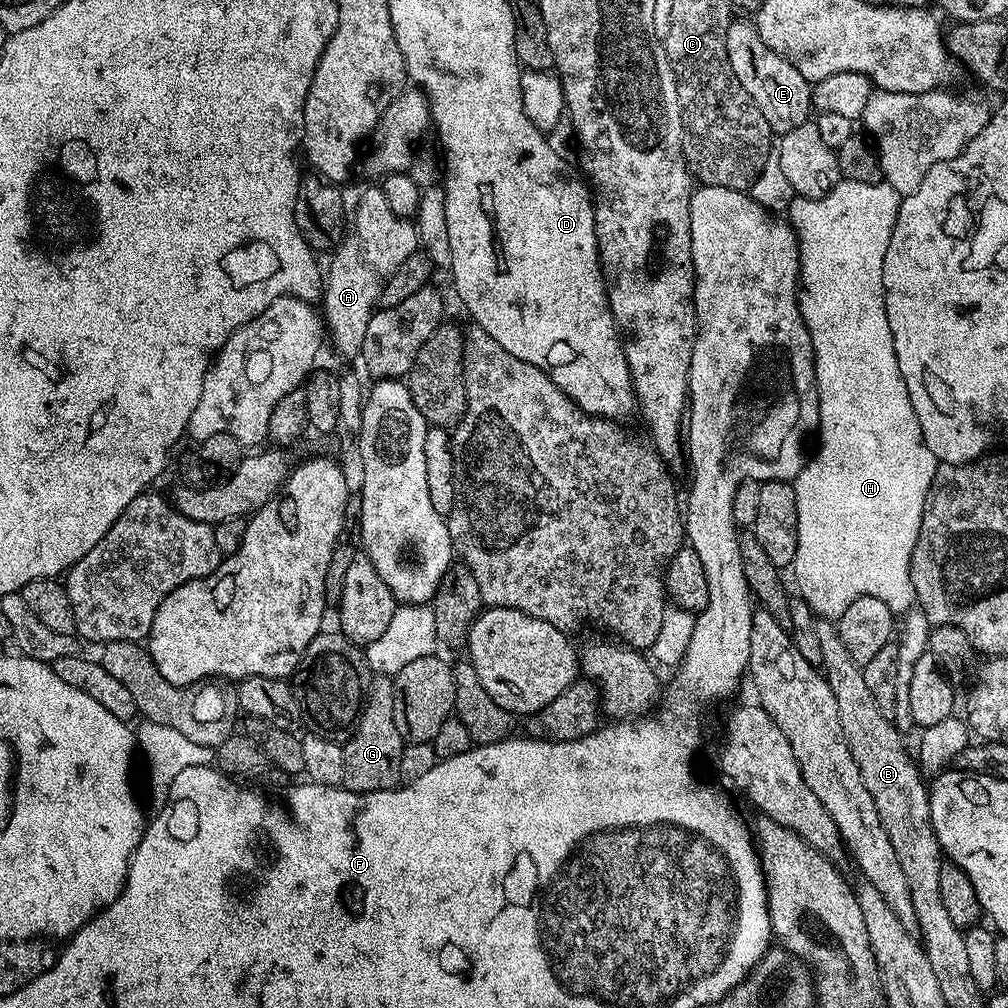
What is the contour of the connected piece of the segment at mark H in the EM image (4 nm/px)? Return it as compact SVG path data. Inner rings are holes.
M840 179L822 198L811 200L805 196L793 195L786 213L787 223L791 224L796 241L800 244L800 309L806 322L806 330L810 334L810 342L814 346L814 366L816 367L816 385L820 395L820 449L816 457L809 459L794 481L796 501L798 502L798 550L792 563L791 575L796 575L796 584L800 587L799 595L807 600L817 617L839 621L840 616L854 602L863 596L878 598L890 606L893 614L903 614L916 604L914 582L910 578L910 558L912 545L918 538L920 523L924 517L924 505L928 502L928 492L932 488L932 479L938 467L934 454L926 446L922 438L922 426L918 426L918 414L914 414L914 406L910 402L910 394L906 390L906 382L902 378L902 370L898 370L898 358L894 352L894 334L890 334L890 318L886 318L884 305L884 287L882 286L882 262L886 258L886 246L890 246L890 234L894 230L894 222L898 218L902 197L886 182L871 184L870 182L854 182Z

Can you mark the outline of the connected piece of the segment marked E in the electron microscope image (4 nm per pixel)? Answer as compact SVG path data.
M733 19L726 30L726 54L730 58L730 66L746 94L762 110L762 118L770 122L773 133L783 134L809 123L813 115L812 84L782 54L770 50L766 42L762 42L762 34L758 34L755 23L751 19Z

